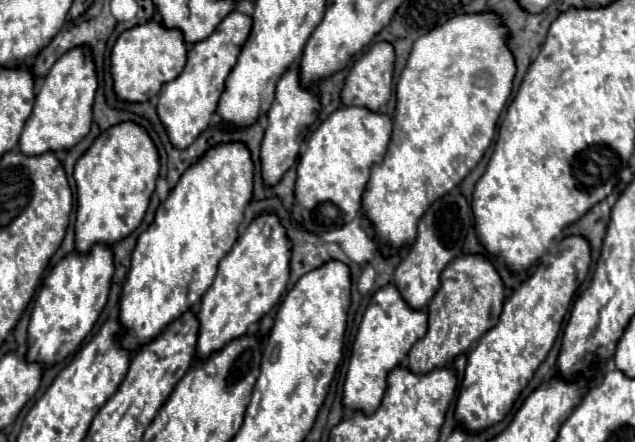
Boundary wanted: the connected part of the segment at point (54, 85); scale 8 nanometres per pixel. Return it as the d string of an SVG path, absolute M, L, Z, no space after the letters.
M78 45L66 51L48 71L40 87L40 93L36 95L32 115L28 117L20 137L20 151L36 155L74 147L90 131L96 91L98 91L98 75L92 57L92 47Z

